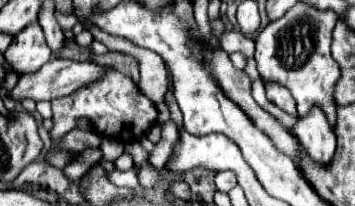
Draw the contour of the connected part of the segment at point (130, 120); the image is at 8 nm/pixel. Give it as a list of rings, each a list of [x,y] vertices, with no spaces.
[[[112,68],[94,84],[86,84],[84,88],[78,88],[76,92],[68,96],[52,100],[52,112],[54,112],[52,116],[54,126],[50,130],[52,142],[60,142],[70,130],[74,130],[76,128],[74,120],[86,118],[92,124],[96,134],[104,138],[114,138],[126,144],[126,142],[132,142],[144,136],[156,124],[156,118],[158,118],[156,106],[140,92],[140,88],[128,76]]]

